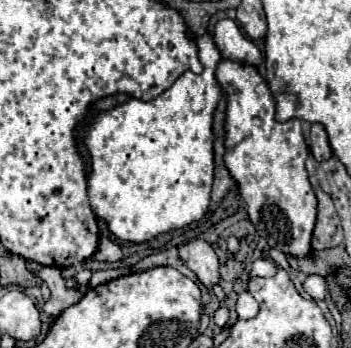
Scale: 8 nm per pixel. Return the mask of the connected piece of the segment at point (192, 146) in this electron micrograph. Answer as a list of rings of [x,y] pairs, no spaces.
[[[209,34],[205,36],[197,36],[195,38],[195,44],[197,44],[197,50],[199,54],[203,54],[203,72],[201,74],[193,74],[193,72],[186,71],[179,78],[177,82],[167,88],[163,94],[159,94],[157,98],[153,100],[139,100],[139,98],[129,98],[125,104],[119,104],[107,112],[99,112],[89,126],[83,128],[83,142],[89,150],[89,156],[91,156],[91,172],[87,176],[87,184],[89,184],[89,200],[91,200],[91,208],[95,212],[97,218],[103,218],[107,222],[107,228],[109,232],[117,238],[117,240],[123,240],[123,242],[147,242],[151,238],[155,238],[157,234],[163,234],[163,232],[171,232],[171,230],[177,230],[177,228],[183,228],[191,222],[197,222],[203,218],[203,214],[207,212],[209,208],[209,200],[211,200],[211,186],[213,186],[213,114],[215,114],[215,108],[221,100],[221,86],[215,78],[215,70],[217,70],[217,64],[221,62],[221,54],[217,50],[217,46],[213,44],[213,38]]]

